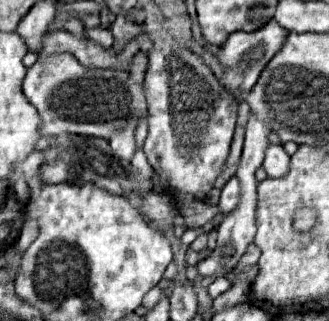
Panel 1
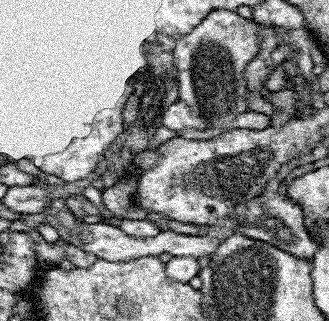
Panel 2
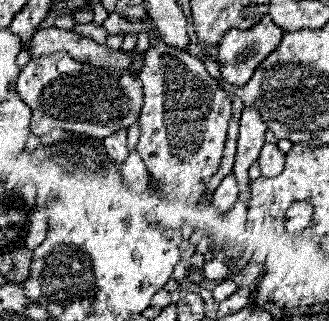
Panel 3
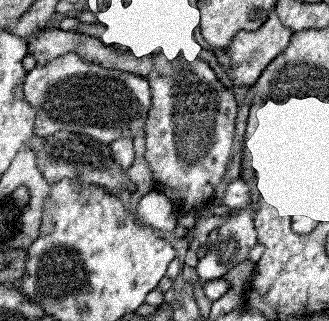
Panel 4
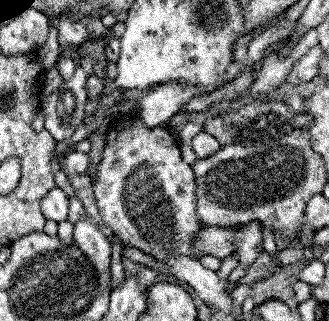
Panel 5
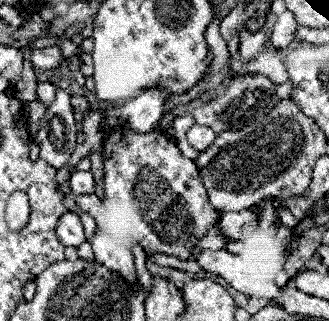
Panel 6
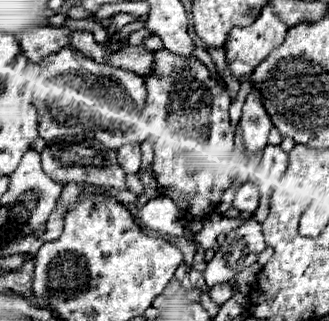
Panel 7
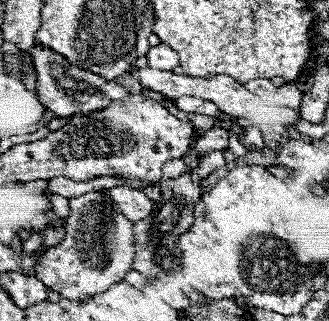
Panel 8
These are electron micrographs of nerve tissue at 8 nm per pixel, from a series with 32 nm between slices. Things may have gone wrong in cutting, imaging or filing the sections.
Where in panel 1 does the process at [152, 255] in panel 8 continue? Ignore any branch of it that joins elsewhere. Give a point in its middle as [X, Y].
[77, 160]

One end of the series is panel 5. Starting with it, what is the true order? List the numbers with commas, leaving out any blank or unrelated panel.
5, 6, 7, 4, 3, 1, 2, 8

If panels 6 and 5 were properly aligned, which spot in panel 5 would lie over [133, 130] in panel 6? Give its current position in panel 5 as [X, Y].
[142, 123]

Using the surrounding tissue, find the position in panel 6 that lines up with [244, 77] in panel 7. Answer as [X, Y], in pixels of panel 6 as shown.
[148, 277]

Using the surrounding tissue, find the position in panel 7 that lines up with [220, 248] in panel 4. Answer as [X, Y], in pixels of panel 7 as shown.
[227, 252]

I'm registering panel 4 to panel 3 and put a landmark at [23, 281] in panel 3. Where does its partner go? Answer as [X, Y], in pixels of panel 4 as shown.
[17, 279]

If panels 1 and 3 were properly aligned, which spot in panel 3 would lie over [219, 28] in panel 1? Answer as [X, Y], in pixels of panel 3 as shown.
[213, 26]

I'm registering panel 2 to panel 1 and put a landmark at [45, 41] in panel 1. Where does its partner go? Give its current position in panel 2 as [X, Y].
[265, 25]

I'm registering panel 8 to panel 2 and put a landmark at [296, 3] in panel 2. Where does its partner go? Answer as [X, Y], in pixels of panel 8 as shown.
[0, 294]

